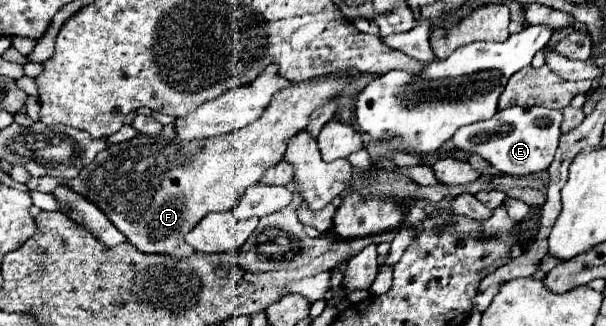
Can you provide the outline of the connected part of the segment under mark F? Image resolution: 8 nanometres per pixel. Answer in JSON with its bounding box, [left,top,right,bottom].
[27,72,349,258]

